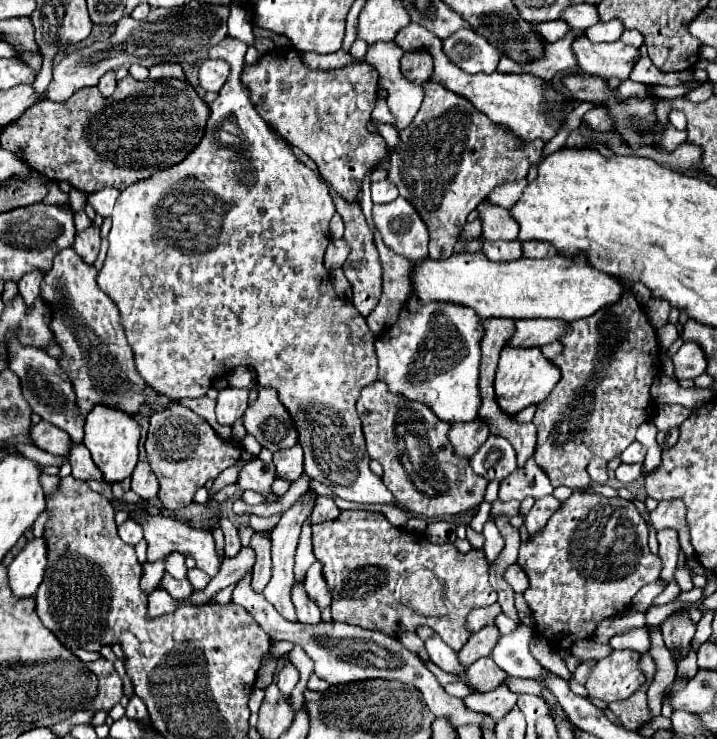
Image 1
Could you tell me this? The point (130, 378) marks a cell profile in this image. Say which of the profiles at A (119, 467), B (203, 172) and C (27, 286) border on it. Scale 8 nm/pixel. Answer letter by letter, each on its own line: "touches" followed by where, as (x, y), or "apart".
A: touches (111, 407)
B: touches (123, 328)
C: touches (40, 285)

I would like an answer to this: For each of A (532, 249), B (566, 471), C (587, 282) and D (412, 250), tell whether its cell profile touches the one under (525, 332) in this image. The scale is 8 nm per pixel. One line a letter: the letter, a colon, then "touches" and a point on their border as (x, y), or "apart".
A: apart
B: touches (563, 332)
C: touches (542, 317)
D: apart

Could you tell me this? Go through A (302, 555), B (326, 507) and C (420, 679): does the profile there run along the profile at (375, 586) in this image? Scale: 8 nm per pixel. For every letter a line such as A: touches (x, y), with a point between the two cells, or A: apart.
A: touches (312, 542)
B: touches (329, 520)
C: touches (365, 628)

